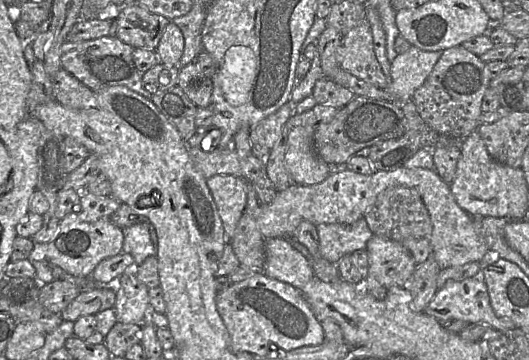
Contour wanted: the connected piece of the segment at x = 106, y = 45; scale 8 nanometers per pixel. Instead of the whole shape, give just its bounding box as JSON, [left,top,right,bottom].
[61,36,152,99]

